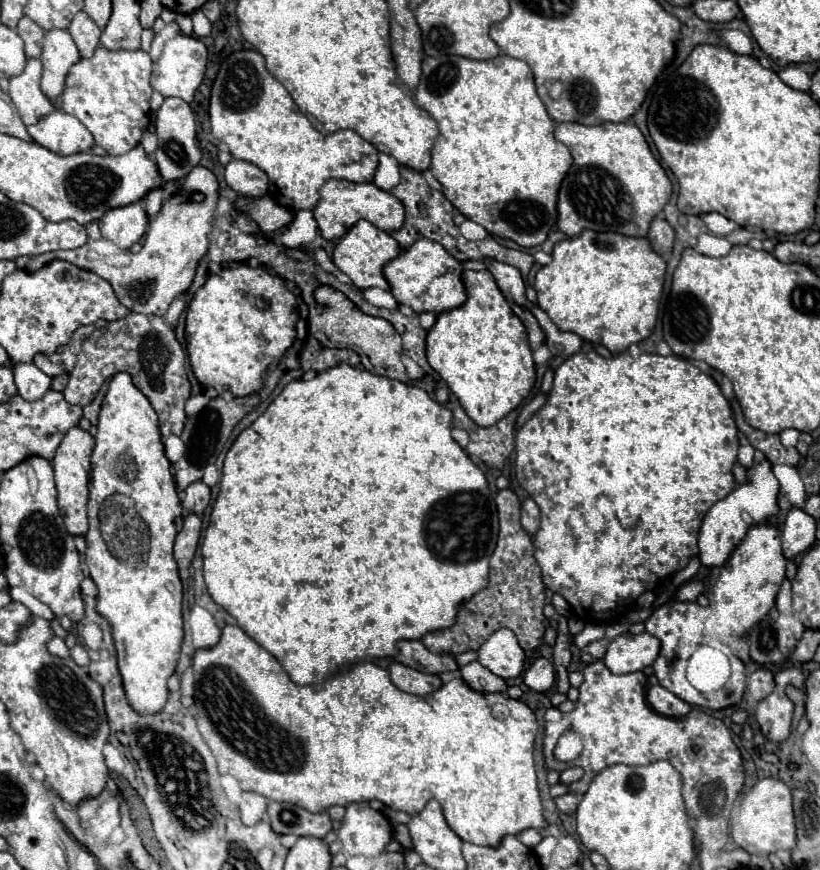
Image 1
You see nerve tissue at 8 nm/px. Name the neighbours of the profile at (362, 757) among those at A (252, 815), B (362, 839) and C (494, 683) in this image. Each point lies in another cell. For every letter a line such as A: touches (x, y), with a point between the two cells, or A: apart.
A: touches (263, 795)
B: touches (357, 801)
C: touches (475, 689)

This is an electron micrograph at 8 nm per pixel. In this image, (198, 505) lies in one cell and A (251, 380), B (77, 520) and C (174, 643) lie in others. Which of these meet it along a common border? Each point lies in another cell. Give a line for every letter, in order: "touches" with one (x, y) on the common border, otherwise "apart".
A: apart
B: apart
C: touches (182, 504)

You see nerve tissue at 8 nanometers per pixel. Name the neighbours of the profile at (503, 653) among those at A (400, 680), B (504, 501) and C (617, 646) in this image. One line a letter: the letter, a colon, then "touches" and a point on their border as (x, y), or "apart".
A: apart
B: touches (500, 629)
C: apart

